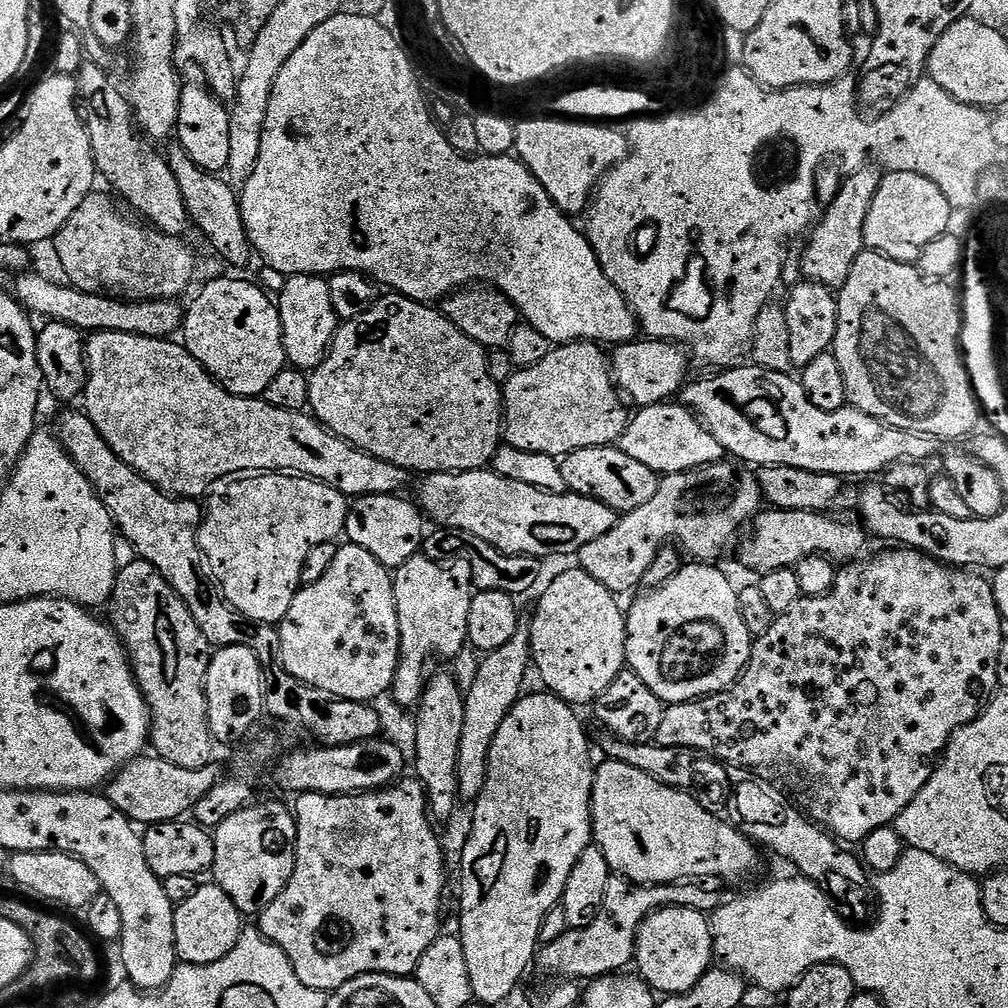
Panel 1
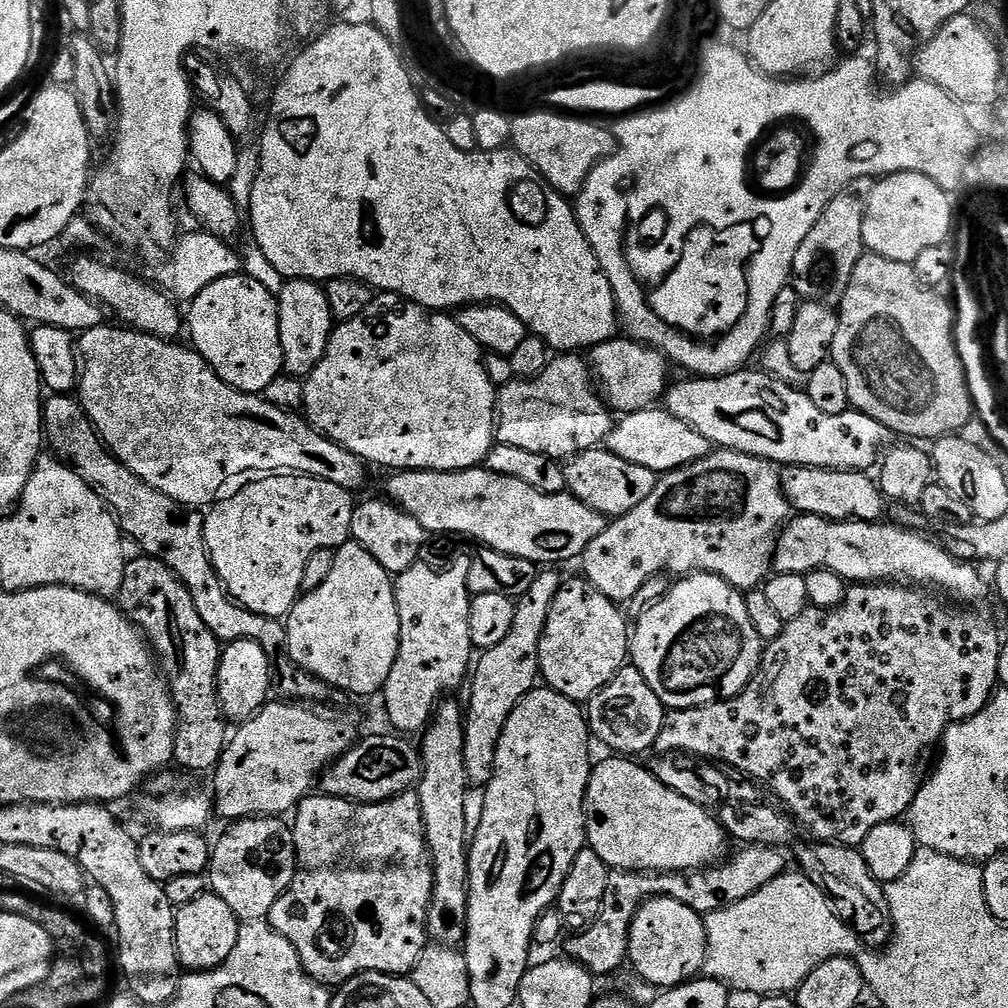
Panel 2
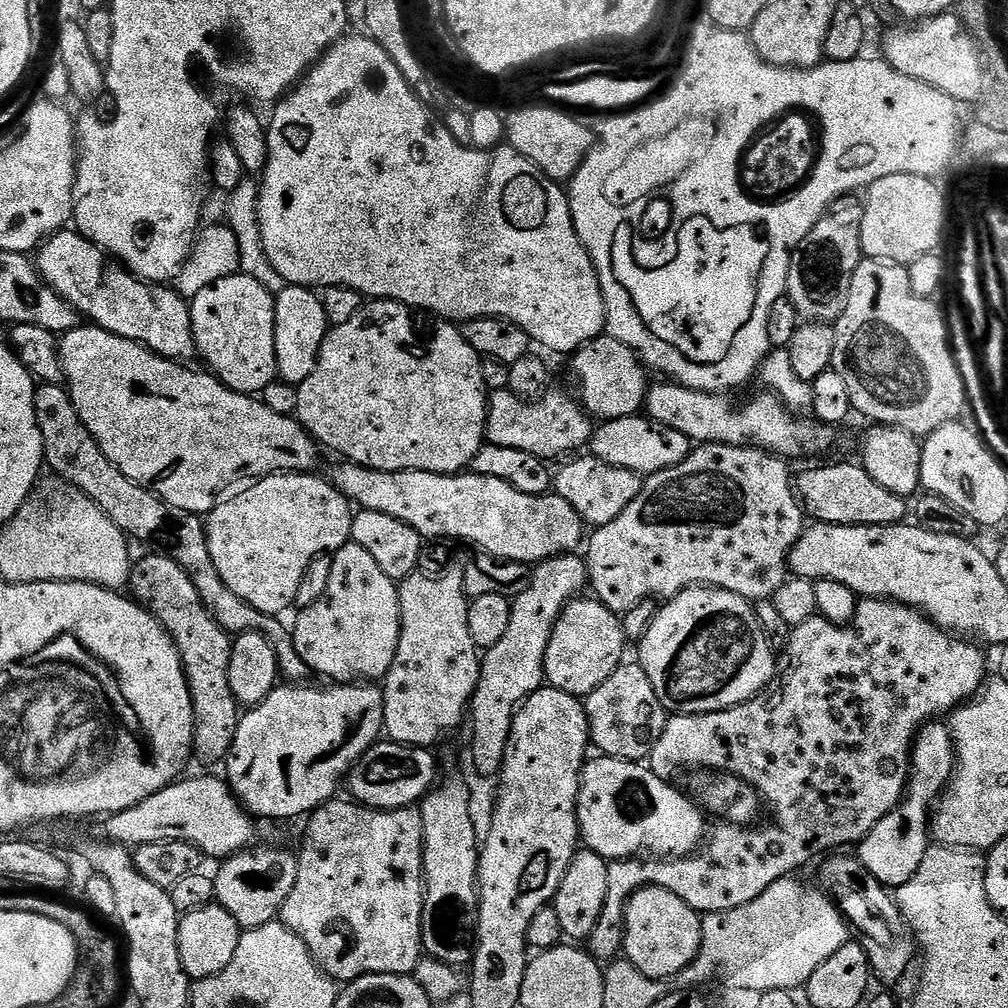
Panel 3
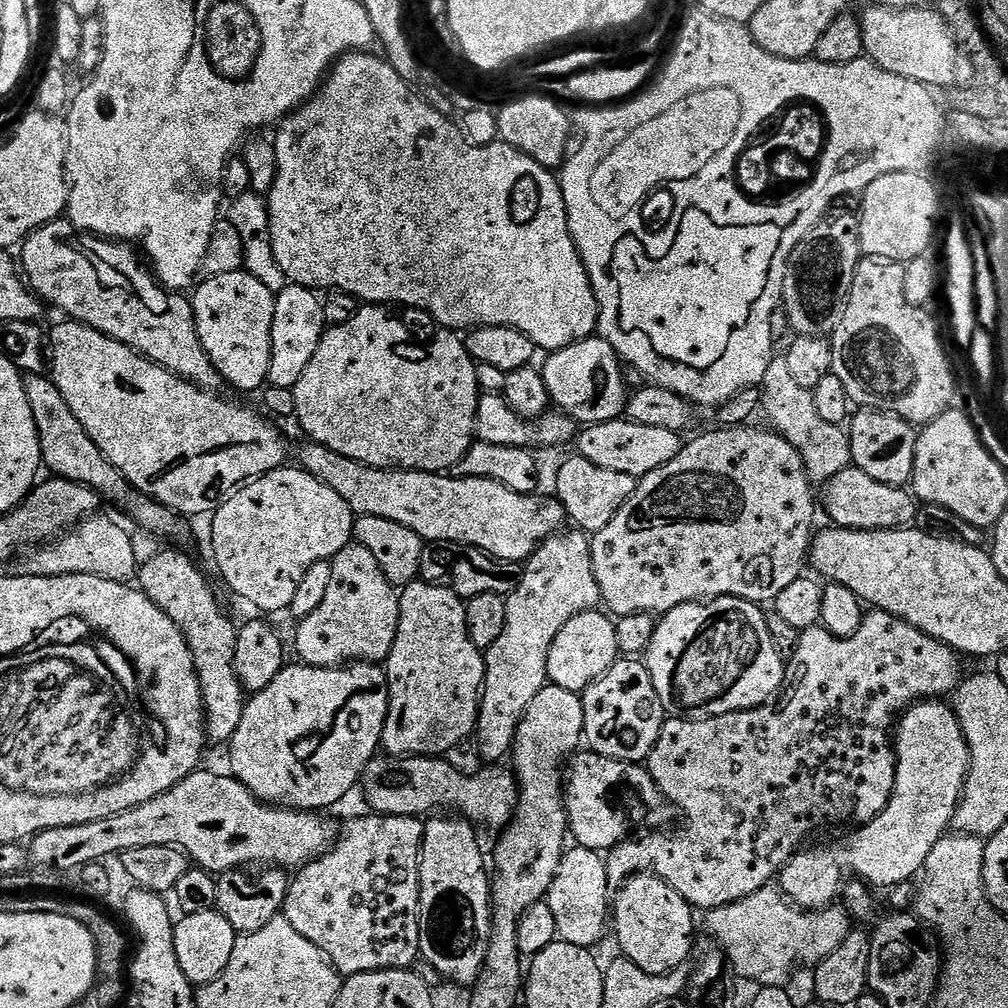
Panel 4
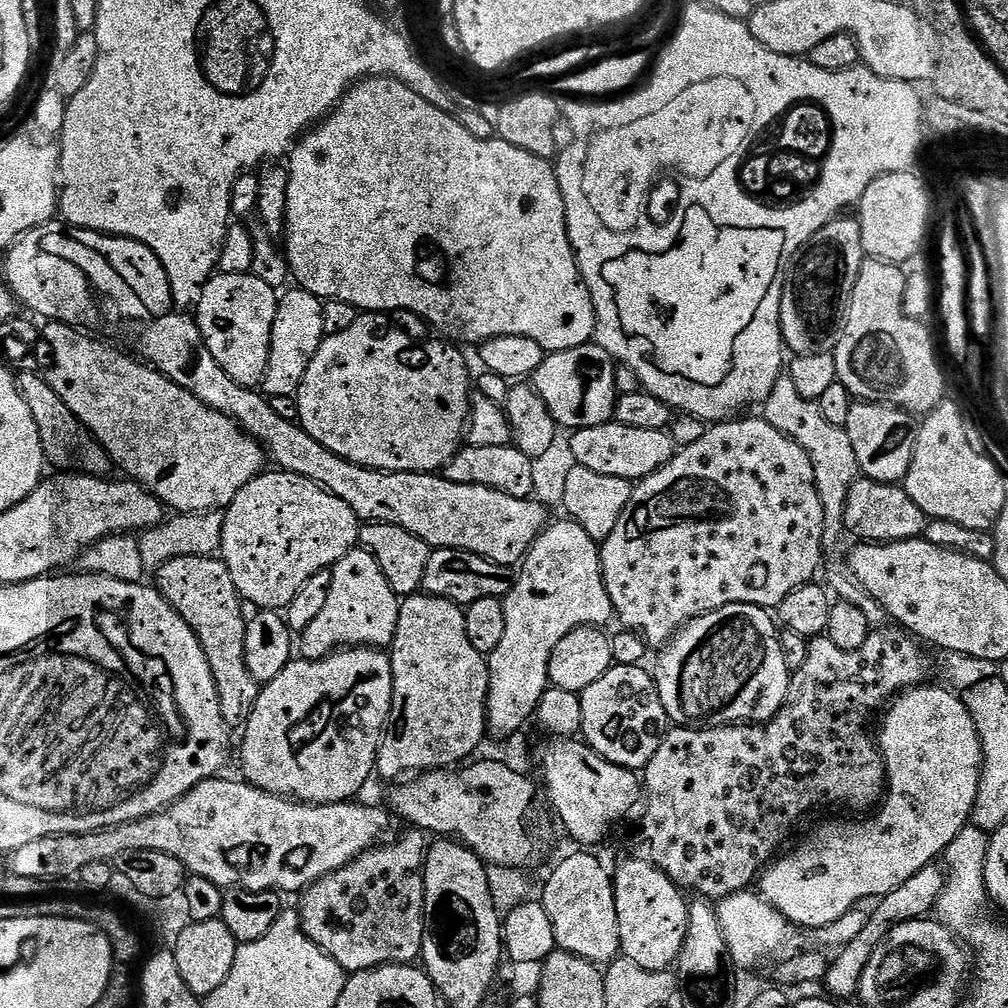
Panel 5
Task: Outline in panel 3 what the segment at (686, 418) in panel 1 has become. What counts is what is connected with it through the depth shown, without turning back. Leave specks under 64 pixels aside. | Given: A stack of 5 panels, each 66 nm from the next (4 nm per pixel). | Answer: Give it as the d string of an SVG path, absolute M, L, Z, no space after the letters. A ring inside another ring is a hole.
M640 414L603 421L593 431L590 441L591 455L610 466L622 466L622 470L637 472L642 478L678 466L678 462L682 462L692 453L693 447L693 441L688 440L686 434L662 428Z

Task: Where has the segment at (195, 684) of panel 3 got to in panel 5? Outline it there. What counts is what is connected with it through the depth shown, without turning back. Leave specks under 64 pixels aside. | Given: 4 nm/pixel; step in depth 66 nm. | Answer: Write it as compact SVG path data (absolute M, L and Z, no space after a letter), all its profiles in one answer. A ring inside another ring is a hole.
M212 556L174 558L154 573L154 587L163 594L166 602L170 602L170 606L174 606L174 610L178 610L200 640L218 686L222 714L229 729L236 730L247 724L260 697L262 684L255 680L246 666L243 643L246 642L248 621L244 614L245 605L236 593L234 578L230 578L226 562Z

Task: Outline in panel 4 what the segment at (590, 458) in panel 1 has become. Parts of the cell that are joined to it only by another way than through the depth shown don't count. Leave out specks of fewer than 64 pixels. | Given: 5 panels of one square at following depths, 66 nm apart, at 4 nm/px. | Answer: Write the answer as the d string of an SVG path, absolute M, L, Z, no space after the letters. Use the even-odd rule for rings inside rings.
M573 454L556 472L556 489L554 495L564 507L564 515L572 520L577 529L585 534L595 534L606 530L614 522L614 514L626 506L630 494L634 494L637 477L630 474L618 474L618 470L602 470L594 466L585 456Z

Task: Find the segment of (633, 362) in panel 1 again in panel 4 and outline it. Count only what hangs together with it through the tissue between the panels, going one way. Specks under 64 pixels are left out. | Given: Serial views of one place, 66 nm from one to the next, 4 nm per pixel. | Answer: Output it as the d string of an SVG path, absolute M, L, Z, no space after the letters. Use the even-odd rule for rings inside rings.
M590 335L570 346L559 348L547 359L542 364L542 371L549 401L559 411L571 416L577 425L601 424L619 420L625 415L630 395L630 388L624 385L625 369L614 346L610 346L603 336Z

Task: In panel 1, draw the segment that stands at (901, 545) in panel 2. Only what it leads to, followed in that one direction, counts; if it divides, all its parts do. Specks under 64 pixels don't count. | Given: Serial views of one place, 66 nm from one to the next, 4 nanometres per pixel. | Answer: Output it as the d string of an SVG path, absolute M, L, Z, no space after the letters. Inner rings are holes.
M802 510L761 511L754 521L756 533L744 545L739 545L740 560L746 567L757 568L757 573L763 574L770 570L795 568L798 562L802 562L802 558L811 556L826 556L833 562L855 562L861 559L869 540L865 529L859 525L842 524L832 518L828 514Z

